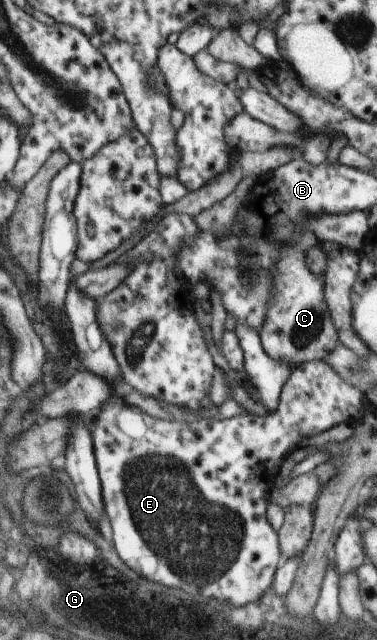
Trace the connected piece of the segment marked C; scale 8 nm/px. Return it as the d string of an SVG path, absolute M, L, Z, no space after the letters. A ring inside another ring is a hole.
M299 231L295 237L293 245L285 243L281 247L279 259L271 269L268 311L258 335L261 349L268 357L276 363L283 362L292 367L305 361L325 359L338 343L337 331L325 305L324 277L311 273L305 265L306 252L317 240L311 232Z

